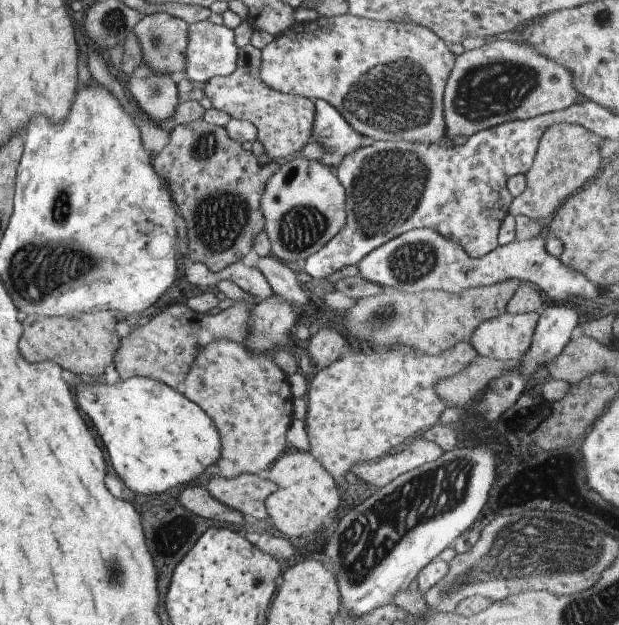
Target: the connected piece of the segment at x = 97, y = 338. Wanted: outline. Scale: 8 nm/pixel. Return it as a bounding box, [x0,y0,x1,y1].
[19,312,119,375]

